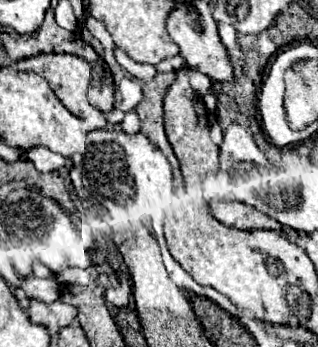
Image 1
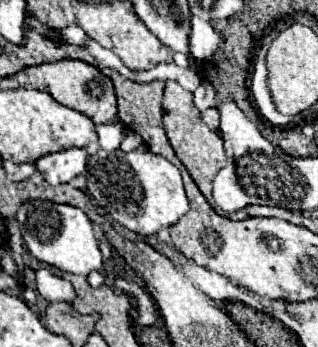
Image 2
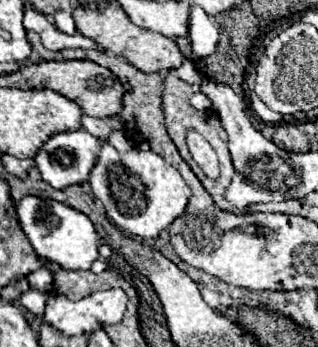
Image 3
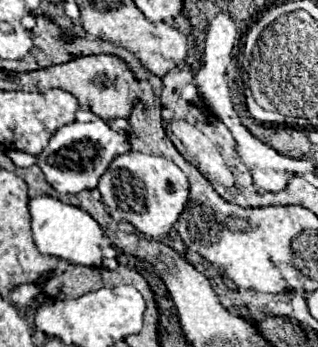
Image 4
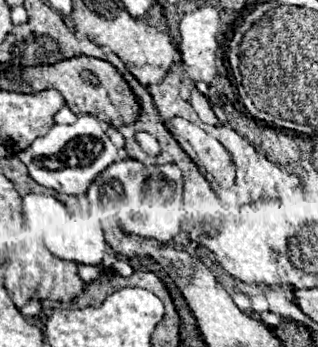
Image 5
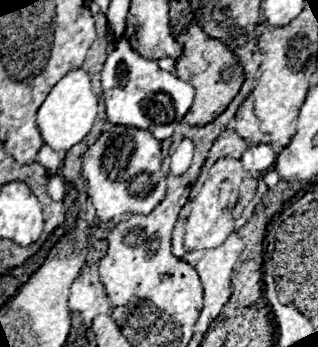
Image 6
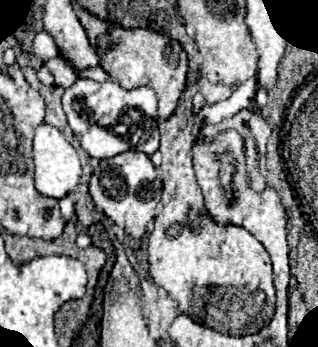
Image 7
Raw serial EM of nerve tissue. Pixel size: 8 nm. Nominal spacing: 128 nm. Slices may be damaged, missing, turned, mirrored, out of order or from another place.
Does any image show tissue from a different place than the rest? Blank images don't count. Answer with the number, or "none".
none

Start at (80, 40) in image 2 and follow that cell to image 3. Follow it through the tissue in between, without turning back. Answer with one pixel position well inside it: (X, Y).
(63, 22)

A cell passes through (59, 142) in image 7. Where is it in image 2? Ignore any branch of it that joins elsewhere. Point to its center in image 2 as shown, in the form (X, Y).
(62, 235)

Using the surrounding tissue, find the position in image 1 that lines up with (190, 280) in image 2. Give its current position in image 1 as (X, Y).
(175, 272)

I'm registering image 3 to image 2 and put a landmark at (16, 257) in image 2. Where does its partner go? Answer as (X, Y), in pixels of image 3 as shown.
(14, 259)

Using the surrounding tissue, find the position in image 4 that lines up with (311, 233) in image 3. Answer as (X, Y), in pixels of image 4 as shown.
(312, 234)

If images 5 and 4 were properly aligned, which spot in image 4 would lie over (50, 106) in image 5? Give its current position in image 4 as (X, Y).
(59, 104)

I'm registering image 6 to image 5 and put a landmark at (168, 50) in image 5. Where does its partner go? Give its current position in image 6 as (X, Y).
(282, 136)

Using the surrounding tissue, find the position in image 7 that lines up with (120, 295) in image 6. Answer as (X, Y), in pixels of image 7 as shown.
(185, 299)

